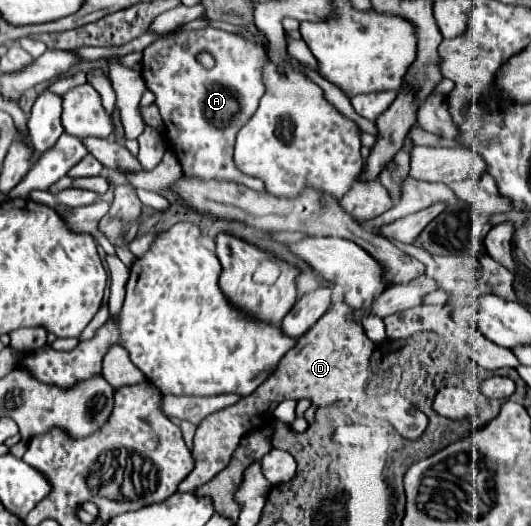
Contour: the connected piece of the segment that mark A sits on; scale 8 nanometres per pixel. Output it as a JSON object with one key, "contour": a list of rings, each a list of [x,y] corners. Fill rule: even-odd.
{"contour":[[[214,28],[178,30],[144,48],[142,76],[148,90],[156,94],[156,106],[166,124],[166,140],[186,176],[232,180],[254,190],[264,190],[264,182],[240,172],[232,158],[238,130],[250,120],[264,96],[262,66],[262,48],[234,32]],[[200,52],[212,54],[214,68],[204,68],[198,62]]]}

